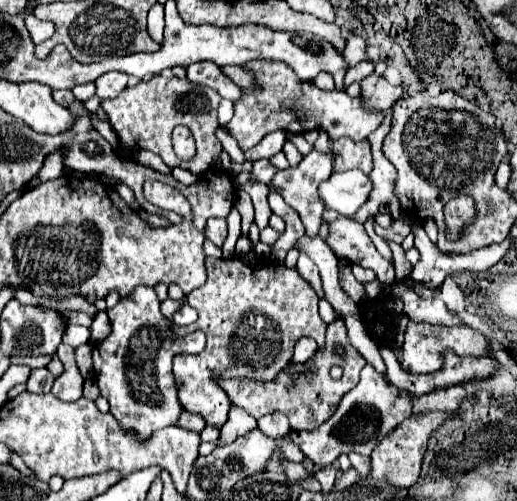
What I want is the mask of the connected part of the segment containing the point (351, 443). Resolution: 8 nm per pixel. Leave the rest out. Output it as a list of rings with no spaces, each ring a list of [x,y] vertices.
[[[367,364],[361,372],[359,384],[341,398],[335,414],[313,432],[293,432],[291,440],[319,468],[333,464],[341,454],[349,454],[349,452],[369,456],[377,446],[377,442],[381,442],[381,438],[389,430],[393,430],[393,426],[401,424],[409,416],[411,406],[413,406],[411,394],[397,392],[387,382],[385,376],[377,374],[377,370],[371,364]]]

